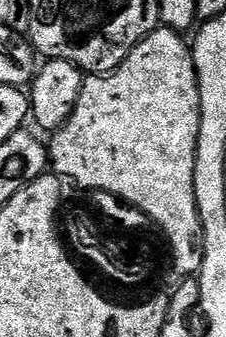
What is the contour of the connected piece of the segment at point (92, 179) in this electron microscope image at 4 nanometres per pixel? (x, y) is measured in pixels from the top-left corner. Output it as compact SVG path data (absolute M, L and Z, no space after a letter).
M163 25L158 29L146 35L138 45L131 50L129 57L125 57L125 61L110 75L87 75L83 81L81 89L81 97L77 97L77 105L73 109L73 113L69 117L69 121L64 127L54 132L49 139L49 163L54 172L61 176L64 180L77 183L83 187L81 189L105 191L111 195L118 196L125 203L131 204L132 207L144 211L148 217L160 224L167 239L171 243L171 250L174 258L183 267L194 268L196 265L202 264L203 252L201 244L203 242L203 222L199 219L199 206L195 200L195 154L199 148L199 122L203 116L203 110L199 104L199 78L195 72L195 56L192 48L189 46L182 34L178 31L172 31L170 27Z

